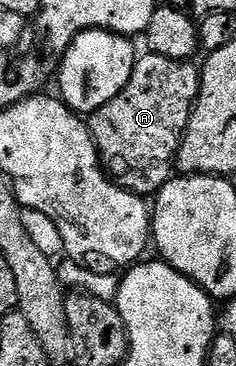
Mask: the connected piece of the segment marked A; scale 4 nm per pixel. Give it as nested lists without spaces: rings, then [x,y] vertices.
[[[150,52],[142,53],[135,61],[125,88],[113,100],[90,113],[89,129],[99,161],[108,170],[108,177],[123,190],[132,190],[140,196],[155,196],[169,180],[179,141],[199,97],[201,74],[193,65]]]

